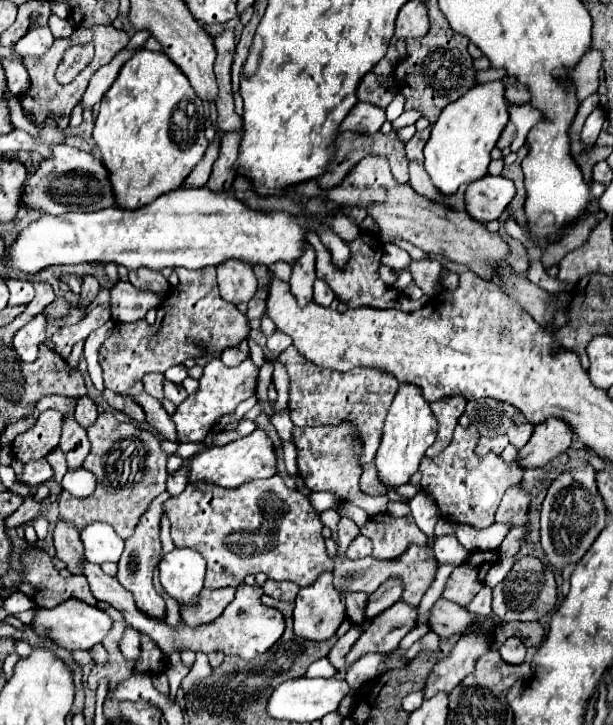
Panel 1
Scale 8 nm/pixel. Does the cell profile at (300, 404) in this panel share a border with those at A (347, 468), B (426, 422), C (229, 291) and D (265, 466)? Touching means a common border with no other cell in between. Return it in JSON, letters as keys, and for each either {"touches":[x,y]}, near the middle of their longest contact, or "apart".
{"A":{"touches":[337,424]},"B":{"touches":[384,420]},"C":"apart","D":"apart"}

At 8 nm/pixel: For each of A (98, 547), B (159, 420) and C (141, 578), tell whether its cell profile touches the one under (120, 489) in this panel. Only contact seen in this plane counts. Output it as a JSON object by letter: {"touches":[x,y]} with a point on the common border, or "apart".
{"A":{"touches":[105,523]},"B":{"touches":[155,431]},"C":{"touches":[143,513]}}

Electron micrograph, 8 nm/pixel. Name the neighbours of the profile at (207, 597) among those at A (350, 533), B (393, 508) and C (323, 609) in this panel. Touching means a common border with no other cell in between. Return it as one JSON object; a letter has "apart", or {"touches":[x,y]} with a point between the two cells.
{"A":"apart","B":"apart","C":"apart"}

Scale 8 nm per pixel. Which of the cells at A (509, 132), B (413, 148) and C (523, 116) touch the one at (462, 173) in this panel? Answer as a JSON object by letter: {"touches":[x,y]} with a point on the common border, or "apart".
{"A":{"touches":[501,133]},"B":{"touches":[425,144]},"C":{"touches":[509,112]}}

